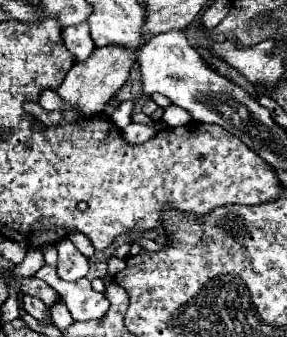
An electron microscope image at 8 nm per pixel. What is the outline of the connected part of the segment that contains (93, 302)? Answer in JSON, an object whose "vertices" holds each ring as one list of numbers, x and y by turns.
{"vertices":[[44,265,36,273,36,277,46,281,48,285,52,285,52,289,56,289,60,293,60,297,66,303,74,321,100,319,106,313,106,309,110,307,110,301,102,293,96,293,86,277,72,281,72,283,64,281,58,277,54,265]]}

